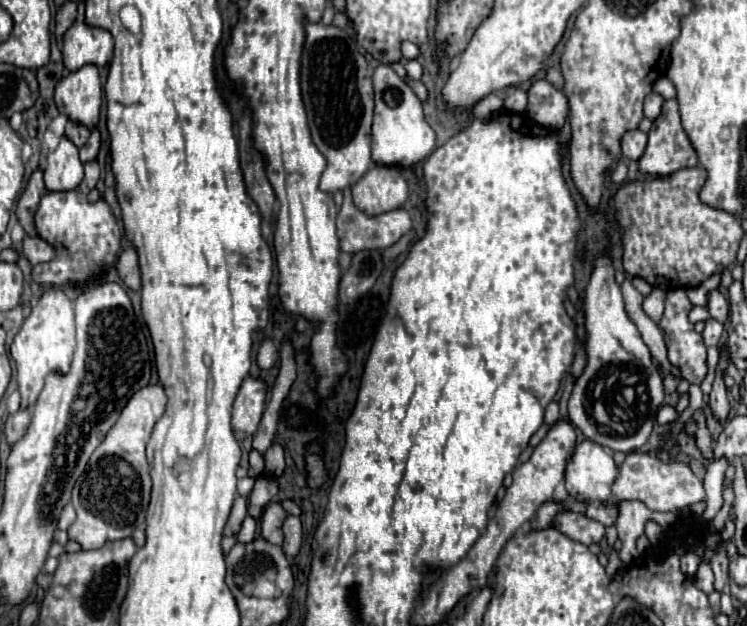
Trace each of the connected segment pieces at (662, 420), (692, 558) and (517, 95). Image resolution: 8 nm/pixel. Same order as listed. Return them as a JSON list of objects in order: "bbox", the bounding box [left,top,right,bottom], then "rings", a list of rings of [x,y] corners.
[{"bbox":[656,405,678,425],"rings":[[[662,405],[660,411],[658,411],[658,415],[656,415],[656,423],[660,423],[660,425],[674,423],[676,419],[678,419],[678,413],[676,413],[676,409],[670,407],[670,405]]]},{"bbox":[682,551,700,577],"rings":[[[688,551],[688,553],[682,557],[682,571],[684,571],[686,575],[690,575],[690,577],[692,577],[692,575],[696,573],[698,565],[700,565],[700,557],[698,557],[696,553]]]},{"bbox":[504,89,528,113],"rings":[[[514,89],[504,95],[504,111],[506,113],[524,113],[526,103],[528,103],[528,95],[522,89]]]}]

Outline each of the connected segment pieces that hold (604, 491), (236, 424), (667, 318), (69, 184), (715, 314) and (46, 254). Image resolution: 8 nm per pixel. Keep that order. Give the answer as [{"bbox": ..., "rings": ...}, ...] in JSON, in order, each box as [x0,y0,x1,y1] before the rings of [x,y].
[{"bbox":[566,441,616,501],"rings":[[[594,441],[578,443],[566,467],[566,491],[580,501],[612,499],[610,485],[616,479],[616,463],[602,445]]]},{"bbox":[232,377,266,433],"rings":[[[246,377],[232,411],[232,427],[236,433],[256,433],[258,423],[264,413],[266,403],[266,383],[256,377]]]},{"bbox":[660,289,708,385],"rings":[[[670,289],[666,295],[666,309],[664,309],[664,317],[660,321],[660,327],[664,329],[664,341],[668,347],[668,361],[680,371],[682,379],[686,379],[688,383],[700,385],[708,373],[706,345],[702,341],[702,335],[696,333],[694,325],[688,321],[690,309],[692,309],[692,303],[686,297],[686,291],[684,289]]]},{"bbox":[44,137,82,191],"rings":[[[62,137],[58,147],[48,155],[48,163],[44,169],[44,183],[48,191],[68,191],[76,189],[82,181],[82,161],[78,157],[76,145]]]},{"bbox":[708,295,728,323],"rings":[[[722,295],[722,299],[710,299],[708,311],[710,311],[712,319],[716,319],[720,323],[726,323],[726,319],[728,319],[728,301],[724,299],[724,295]]]},{"bbox":[24,237,56,265],"rings":[[[26,237],[24,239],[24,255],[28,257],[28,261],[32,265],[36,265],[36,263],[52,261],[52,257],[56,253],[54,253],[54,247],[50,243],[46,243],[44,239],[40,239],[40,237]]]}]

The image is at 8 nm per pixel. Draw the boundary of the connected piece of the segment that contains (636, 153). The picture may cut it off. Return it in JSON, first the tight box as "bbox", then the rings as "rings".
{"bbox":[620,129,648,161],"rings":[[[634,129],[634,131],[624,133],[624,137],[620,141],[622,157],[632,159],[632,161],[638,161],[640,155],[644,153],[644,149],[646,149],[646,143],[648,143],[648,137],[640,129]]]}

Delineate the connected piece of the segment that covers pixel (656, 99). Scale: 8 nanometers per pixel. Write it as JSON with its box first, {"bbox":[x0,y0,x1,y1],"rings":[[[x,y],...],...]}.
{"bbox":[644,93,664,121],"rings":[[[648,93],[648,97],[644,99],[644,115],[654,121],[660,115],[662,103],[664,103],[664,99],[658,93]]]}

